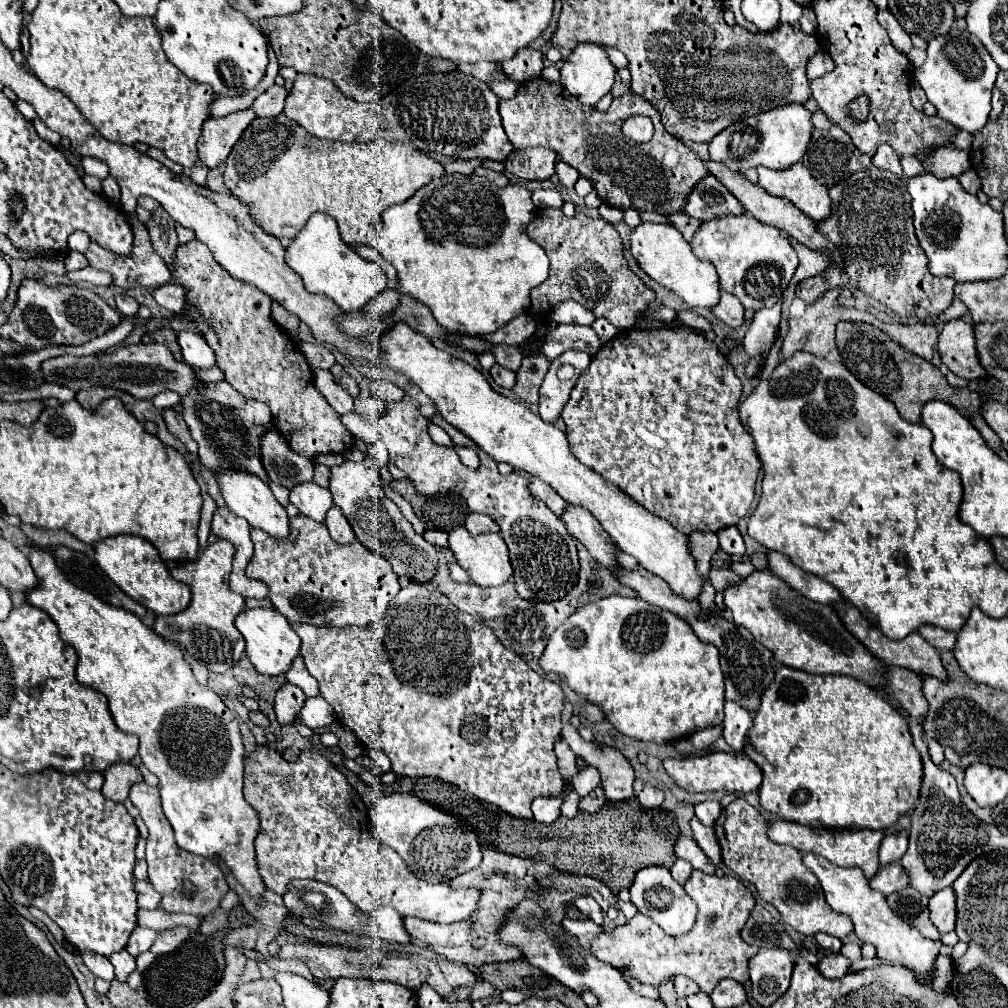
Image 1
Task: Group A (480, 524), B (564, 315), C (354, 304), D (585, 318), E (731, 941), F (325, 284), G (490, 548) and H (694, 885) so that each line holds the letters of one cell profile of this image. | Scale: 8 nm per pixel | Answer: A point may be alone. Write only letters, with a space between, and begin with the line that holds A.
A
B D
C F
E H
G

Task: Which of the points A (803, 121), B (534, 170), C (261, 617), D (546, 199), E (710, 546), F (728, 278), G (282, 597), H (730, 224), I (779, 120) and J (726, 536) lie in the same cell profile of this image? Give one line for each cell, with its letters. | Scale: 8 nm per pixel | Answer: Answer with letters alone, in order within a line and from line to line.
A I
B
C
D
E
F H
G
J

